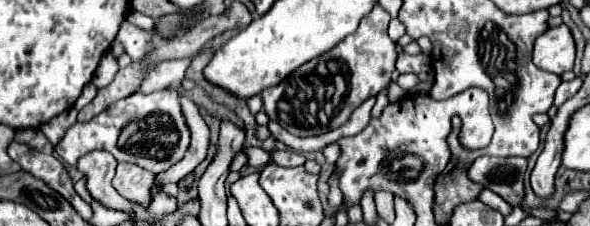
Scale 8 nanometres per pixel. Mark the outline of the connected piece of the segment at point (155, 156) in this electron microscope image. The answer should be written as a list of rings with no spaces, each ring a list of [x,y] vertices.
[[[161,90],[153,94],[131,94],[129,98],[115,102],[111,110],[101,112],[93,120],[76,122],[55,146],[55,152],[67,164],[77,164],[81,156],[93,150],[105,150],[111,152],[117,162],[131,162],[159,174],[169,170],[185,156],[189,142],[191,134],[181,112],[179,94],[175,90]]]

